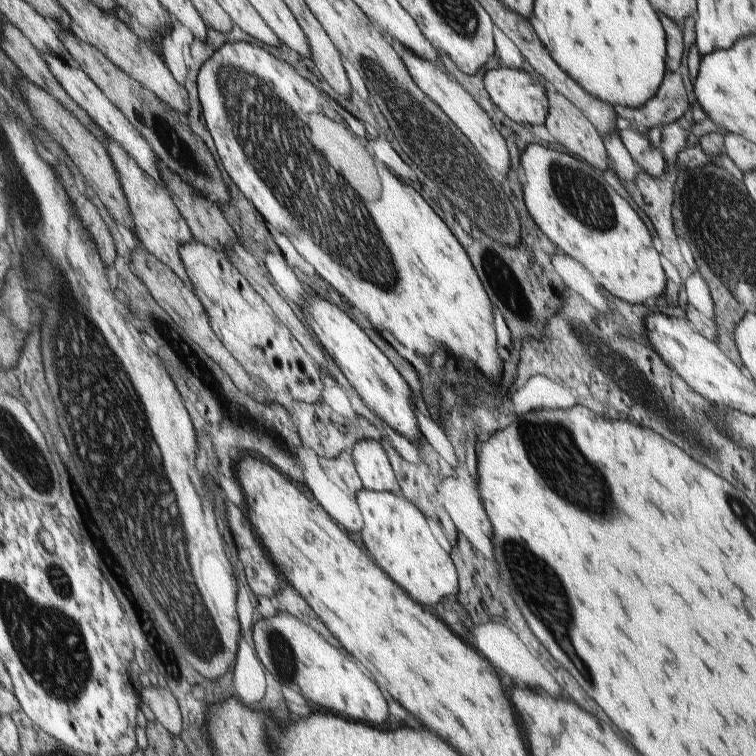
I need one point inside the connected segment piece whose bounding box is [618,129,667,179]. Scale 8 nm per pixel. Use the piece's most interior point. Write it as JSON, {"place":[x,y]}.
{"place":[641,149]}

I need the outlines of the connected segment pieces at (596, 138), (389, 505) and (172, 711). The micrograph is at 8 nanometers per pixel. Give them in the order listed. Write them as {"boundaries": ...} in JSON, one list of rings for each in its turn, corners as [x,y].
{"boundaries":[[[[548,89],[547,99],[549,107],[545,118],[545,126],[550,132],[550,136],[564,146],[570,155],[590,163],[592,167],[598,167],[605,171],[610,166],[610,158],[606,153],[602,135],[597,127],[586,118],[585,114],[582,114],[581,110],[578,110],[577,106],[574,106],[573,102],[562,96],[556,89]]],[[[364,488],[357,492],[356,501],[363,518],[362,542],[377,559],[378,566],[398,586],[415,600],[418,598],[422,606],[434,606],[444,596],[454,596],[458,592],[456,565],[436,542],[424,514],[400,495]]],[[[152,684],[142,689],[141,695],[142,702],[154,712],[155,720],[173,735],[180,735],[182,715],[173,692],[162,688],[162,684]]]]}

